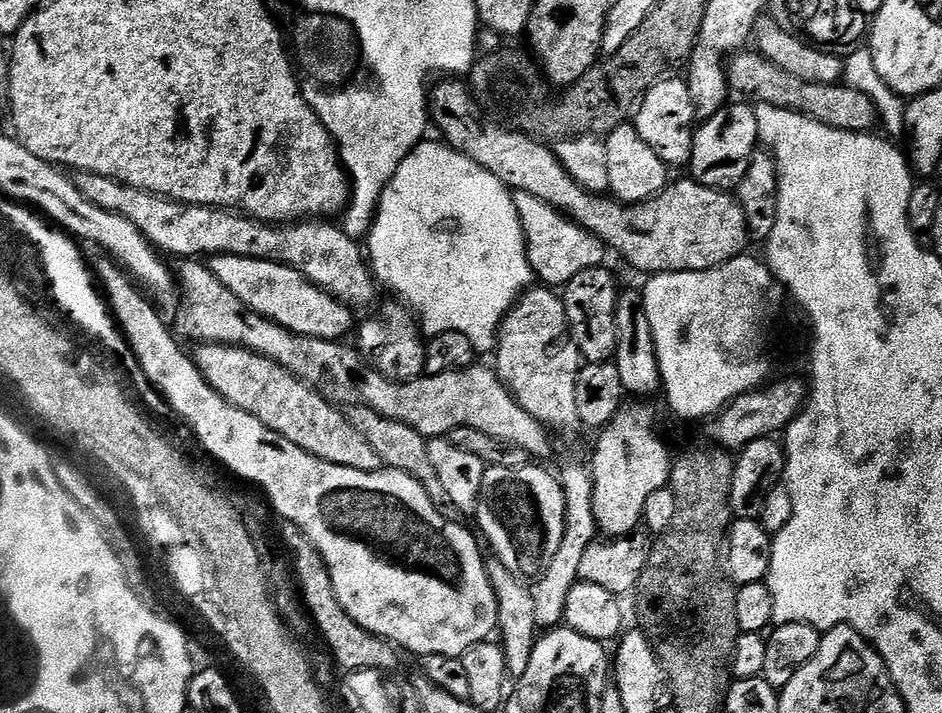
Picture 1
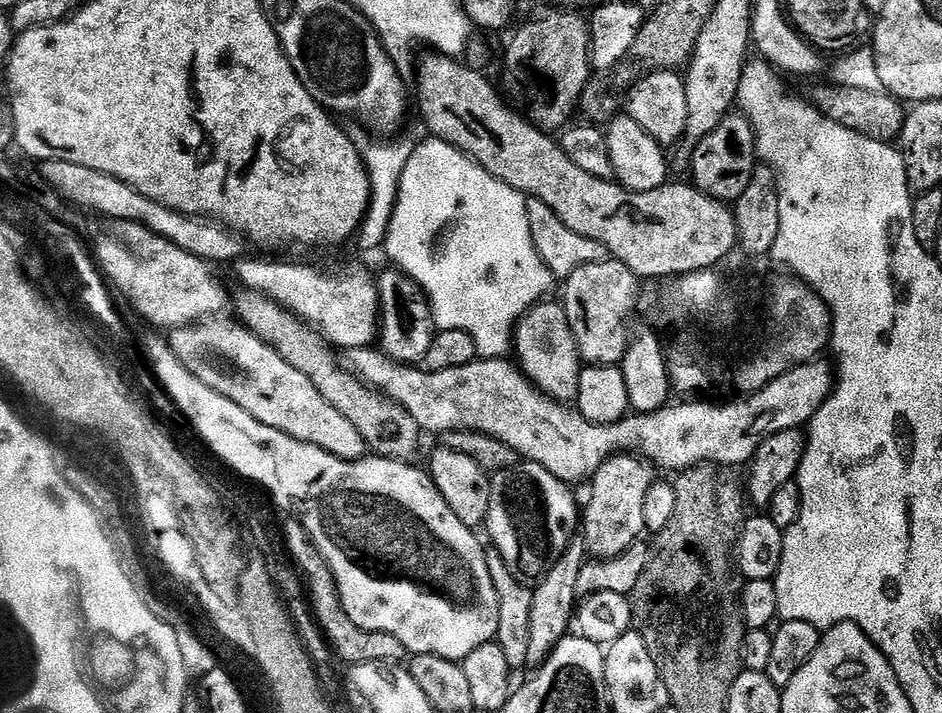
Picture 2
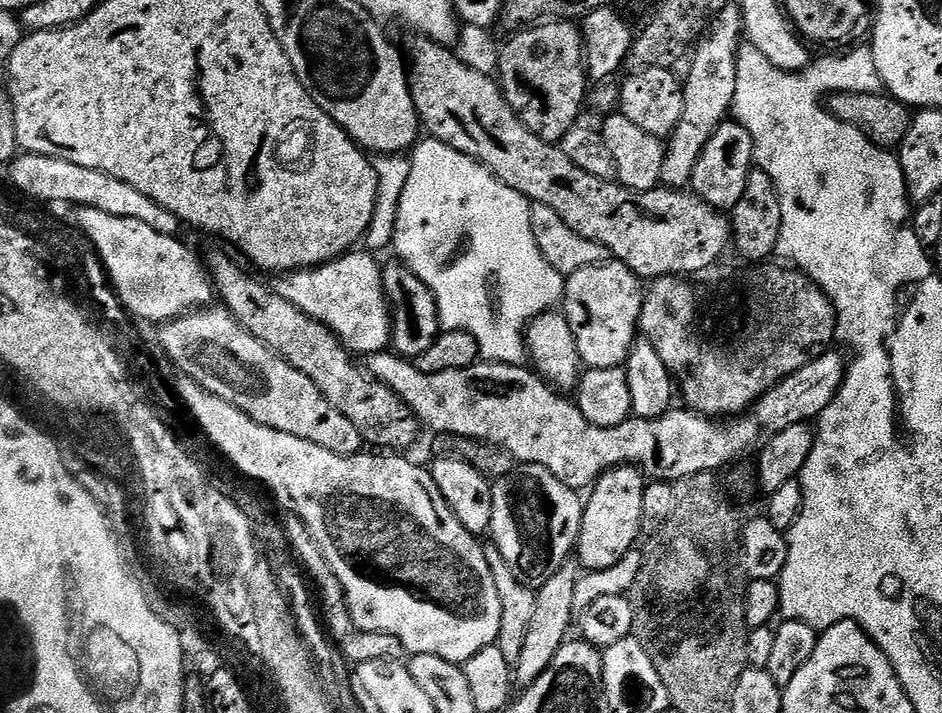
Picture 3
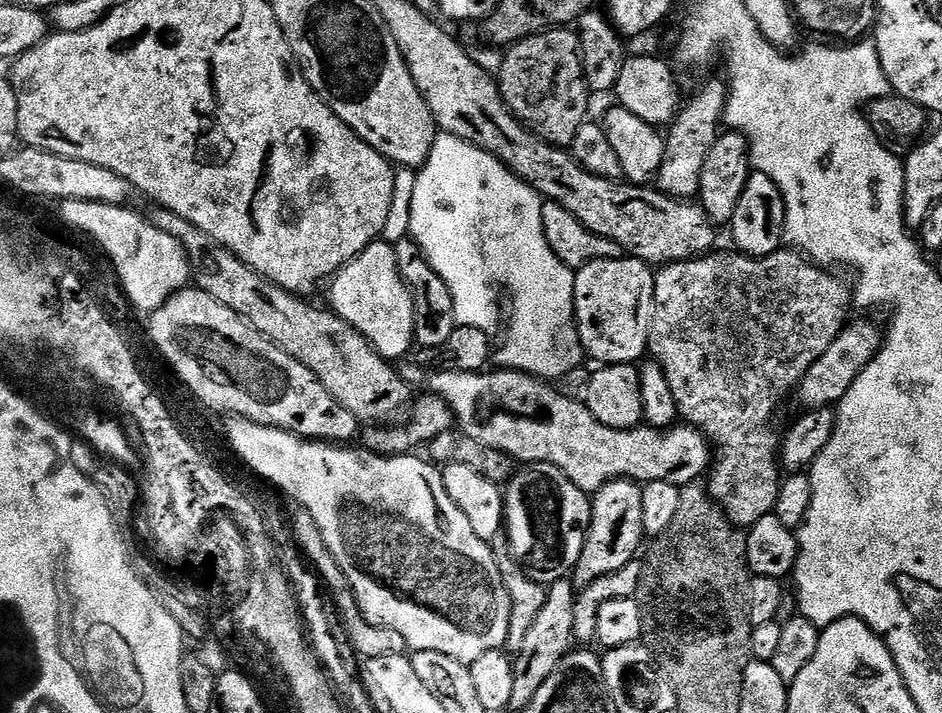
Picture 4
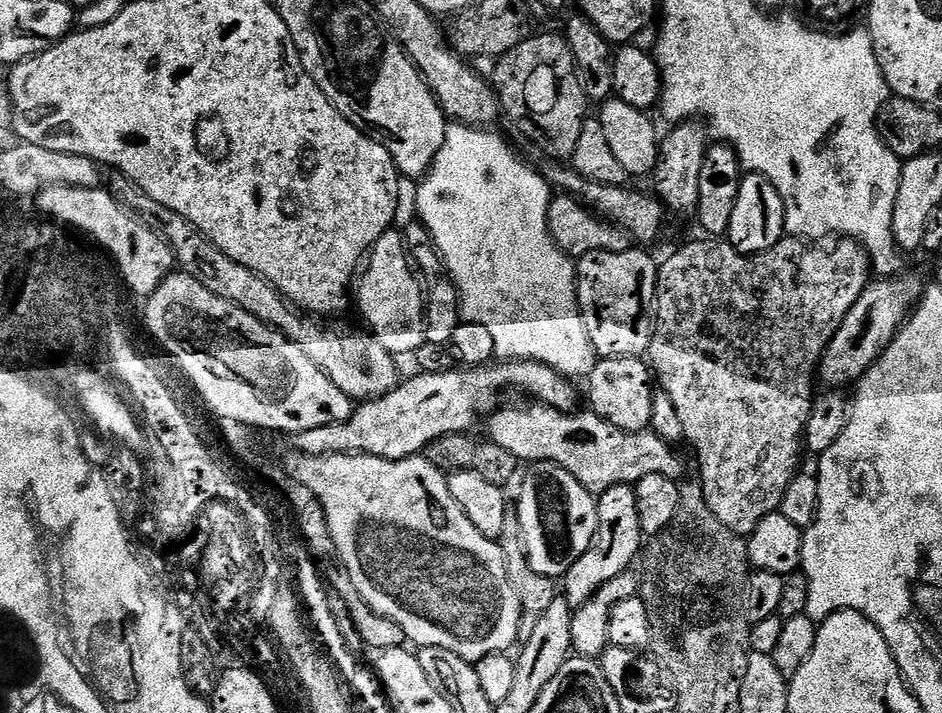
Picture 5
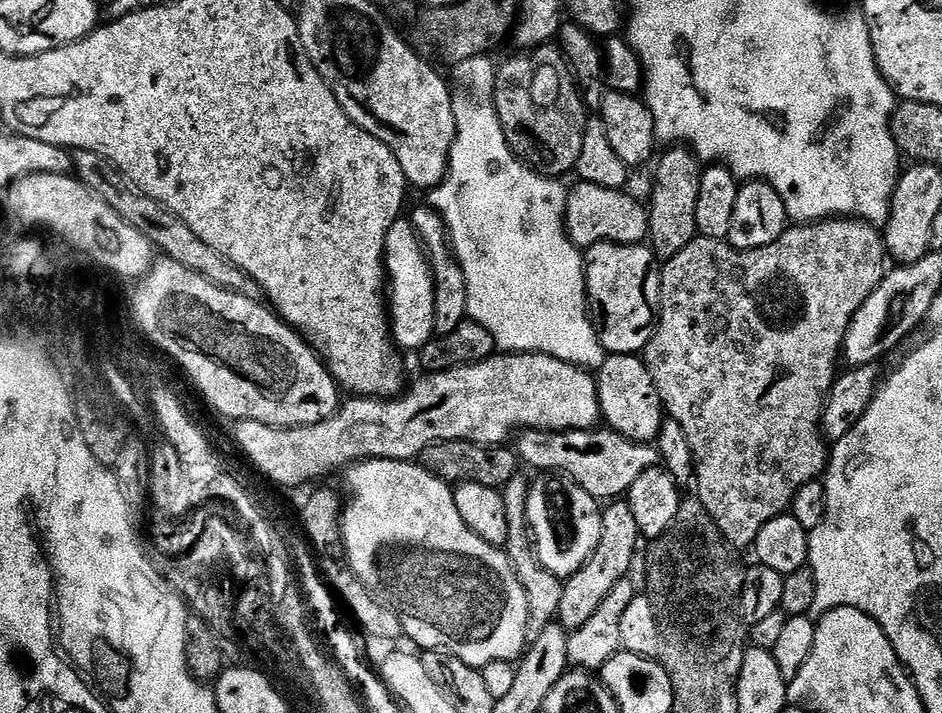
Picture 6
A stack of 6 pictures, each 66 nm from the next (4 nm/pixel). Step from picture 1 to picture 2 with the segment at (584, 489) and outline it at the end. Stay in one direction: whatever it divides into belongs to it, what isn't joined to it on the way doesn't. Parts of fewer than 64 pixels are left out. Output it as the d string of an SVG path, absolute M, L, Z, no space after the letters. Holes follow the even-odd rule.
M573 539L568 548L558 558L558 562L535 585L530 602L530 654L529 665L539 666L552 653L554 646L569 635L572 617L578 607L578 570L586 563L586 549L583 539Z

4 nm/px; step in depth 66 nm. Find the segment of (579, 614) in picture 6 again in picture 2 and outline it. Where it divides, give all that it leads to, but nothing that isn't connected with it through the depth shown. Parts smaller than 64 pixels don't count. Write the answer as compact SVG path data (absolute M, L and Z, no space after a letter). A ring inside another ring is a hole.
M617 454L609 458L596 475L591 477L592 493L588 496L588 505L582 508L582 539L584 547L595 559L609 560L637 543L645 535L642 522L642 505L646 503L646 490L654 483L654 468L647 459L636 454Z

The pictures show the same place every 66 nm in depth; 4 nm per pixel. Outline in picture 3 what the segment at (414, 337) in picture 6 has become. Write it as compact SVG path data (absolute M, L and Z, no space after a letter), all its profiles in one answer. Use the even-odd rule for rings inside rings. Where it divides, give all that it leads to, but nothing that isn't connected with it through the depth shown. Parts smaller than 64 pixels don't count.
M367 250L345 252L318 268L305 268L277 275L276 293L298 306L310 318L325 324L353 353L371 354L389 347L392 338L392 314L384 292L382 264Z

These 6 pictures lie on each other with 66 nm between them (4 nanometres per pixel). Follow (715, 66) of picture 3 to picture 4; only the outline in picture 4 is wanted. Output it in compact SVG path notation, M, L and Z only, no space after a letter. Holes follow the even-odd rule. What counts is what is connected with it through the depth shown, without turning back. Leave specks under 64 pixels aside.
M723 79L708 80L687 100L683 101L672 123L667 125L662 164L658 166L654 181L659 191L681 202L691 201L699 193L702 162L722 131L724 107L728 104L728 85Z

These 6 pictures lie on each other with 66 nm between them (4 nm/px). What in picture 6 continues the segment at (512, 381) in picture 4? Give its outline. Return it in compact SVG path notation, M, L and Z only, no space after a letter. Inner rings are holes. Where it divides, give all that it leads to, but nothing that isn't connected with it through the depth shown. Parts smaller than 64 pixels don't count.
M524 430L519 433L520 441L514 444L519 459L536 470L547 470L552 474L563 474L586 494L601 502L623 497L634 486L634 482L646 470L661 463L659 451L652 444L636 444L611 430L574 430L573 432L538 432Z

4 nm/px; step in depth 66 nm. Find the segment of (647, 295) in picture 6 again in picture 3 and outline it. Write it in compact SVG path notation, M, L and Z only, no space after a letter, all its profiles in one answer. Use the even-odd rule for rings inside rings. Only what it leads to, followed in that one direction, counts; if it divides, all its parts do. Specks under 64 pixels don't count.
M613 258L606 264L586 266L564 281L562 311L570 322L576 339L581 365L589 368L618 368L628 362L628 355L638 339L640 315L646 288L641 277Z

